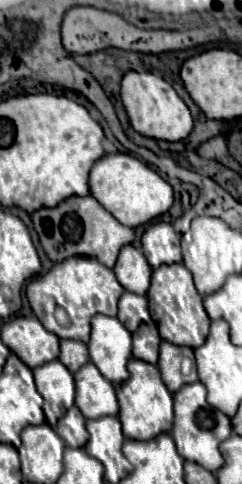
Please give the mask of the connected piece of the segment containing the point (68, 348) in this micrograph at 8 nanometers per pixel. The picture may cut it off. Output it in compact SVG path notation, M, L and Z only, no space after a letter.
M72 339L60 341L60 361L62 361L72 373L76 373L80 367L84 367L84 365L90 361L88 347L86 347L84 343L72 341Z

